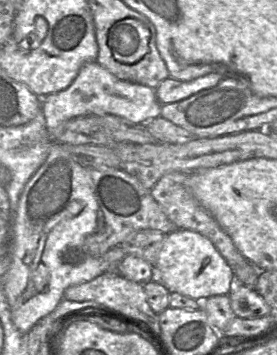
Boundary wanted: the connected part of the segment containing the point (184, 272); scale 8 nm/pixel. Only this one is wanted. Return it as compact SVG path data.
M177 229L166 234L154 265L156 278L169 292L176 292L193 299L208 299L228 295L235 284L233 269L205 236L188 229Z

